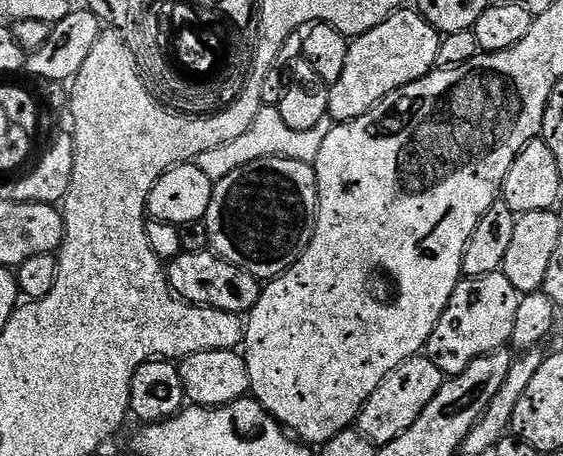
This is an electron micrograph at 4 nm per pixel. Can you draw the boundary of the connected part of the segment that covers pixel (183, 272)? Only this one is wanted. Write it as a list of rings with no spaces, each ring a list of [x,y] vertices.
[[[213,251],[205,253],[182,252],[169,262],[168,280],[170,288],[183,301],[239,315],[249,314],[250,309],[257,303],[258,296],[262,293],[262,285],[257,277],[232,263],[228,263]]]

